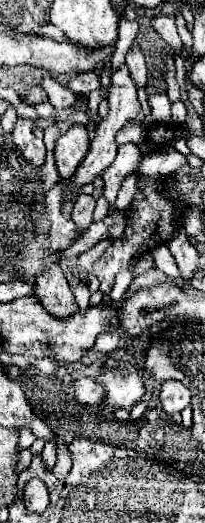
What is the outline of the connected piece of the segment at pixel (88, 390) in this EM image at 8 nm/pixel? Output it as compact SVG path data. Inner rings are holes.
M82 377L82 379L74 381L74 387L76 387L76 399L80 403L94 405L94 403L102 403L102 399L104 399L104 387L90 377Z

